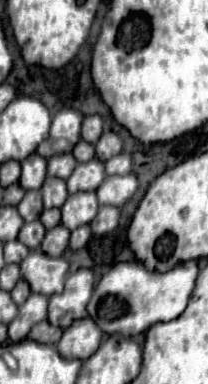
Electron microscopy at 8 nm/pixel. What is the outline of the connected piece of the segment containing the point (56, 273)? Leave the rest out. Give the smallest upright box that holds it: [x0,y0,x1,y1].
[21,251,67,295]

